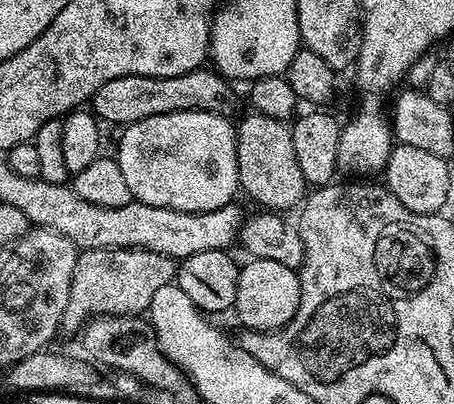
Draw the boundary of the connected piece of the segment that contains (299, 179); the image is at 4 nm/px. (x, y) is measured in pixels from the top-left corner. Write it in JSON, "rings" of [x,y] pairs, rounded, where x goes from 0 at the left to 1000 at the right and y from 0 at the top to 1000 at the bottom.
{"rings":[[[555,277],[531,307],[518,309],[518,322],[524,431],[535,483],[566,495],[581,520],[650,517],[672,493],[674,448],[665,411],[656,411],[656,381],[648,381],[641,314],[628,300]]]}

